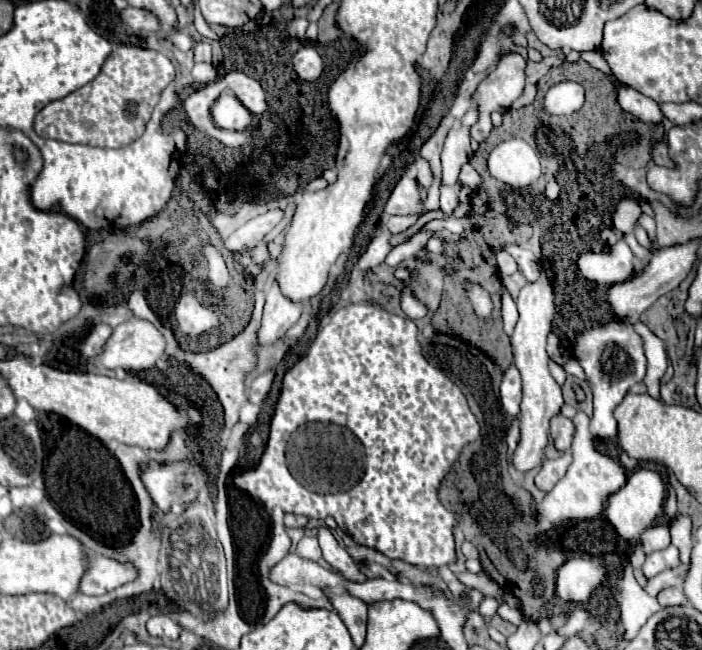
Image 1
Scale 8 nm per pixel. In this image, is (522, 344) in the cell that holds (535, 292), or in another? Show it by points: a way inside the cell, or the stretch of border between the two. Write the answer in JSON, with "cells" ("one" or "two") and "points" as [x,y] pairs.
{"cells":"one","points":[[539,306]]}

